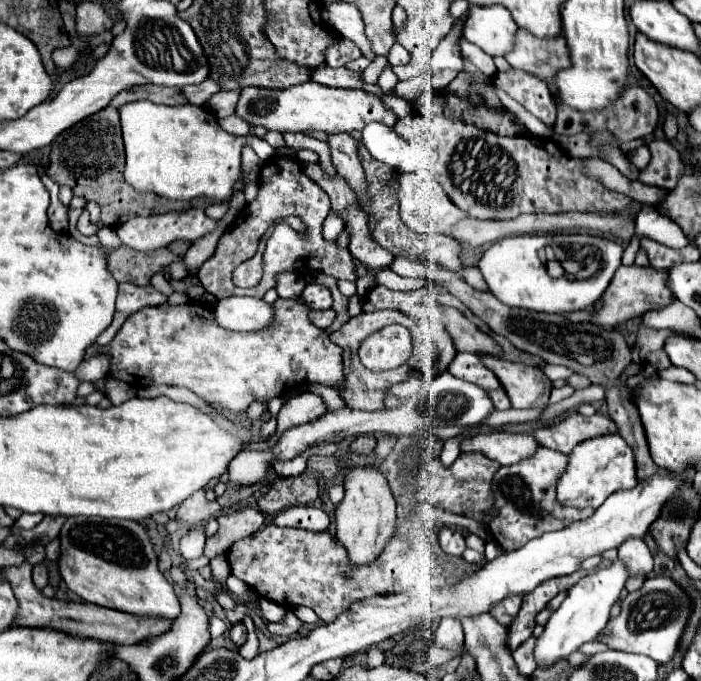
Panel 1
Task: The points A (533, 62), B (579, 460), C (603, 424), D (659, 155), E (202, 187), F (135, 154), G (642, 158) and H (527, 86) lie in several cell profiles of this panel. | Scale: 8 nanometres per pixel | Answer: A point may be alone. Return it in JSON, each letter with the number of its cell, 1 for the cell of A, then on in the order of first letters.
{"A":1,"B":2,"C":3,"D":4,"E":5,"F":5,"G":6,"H":7}

